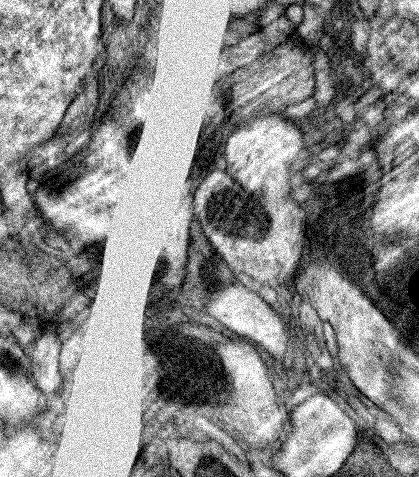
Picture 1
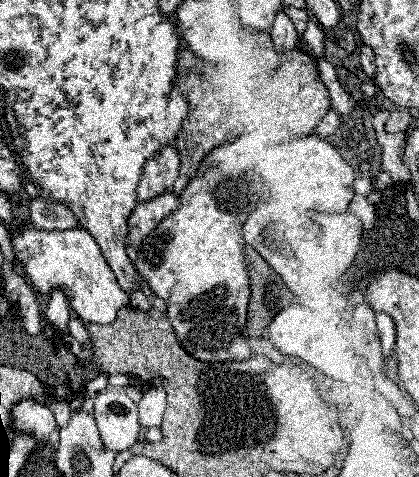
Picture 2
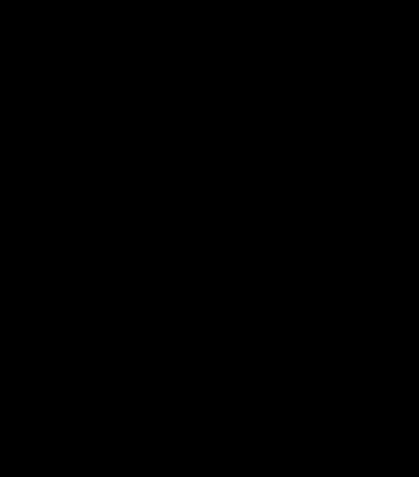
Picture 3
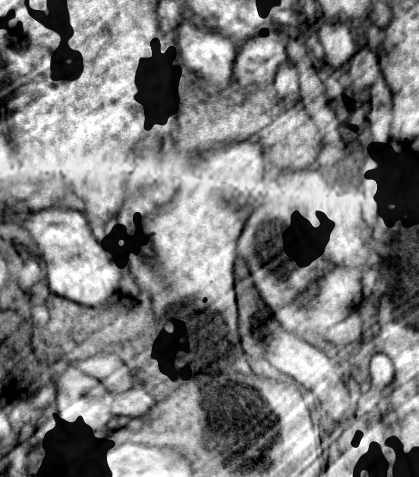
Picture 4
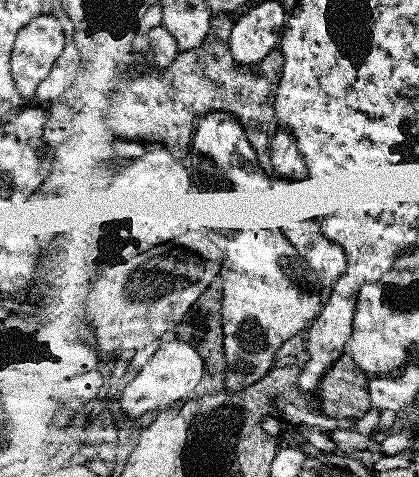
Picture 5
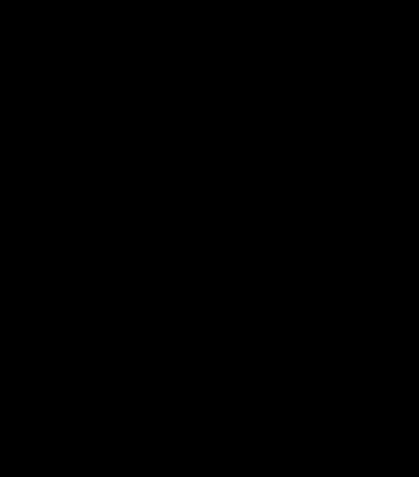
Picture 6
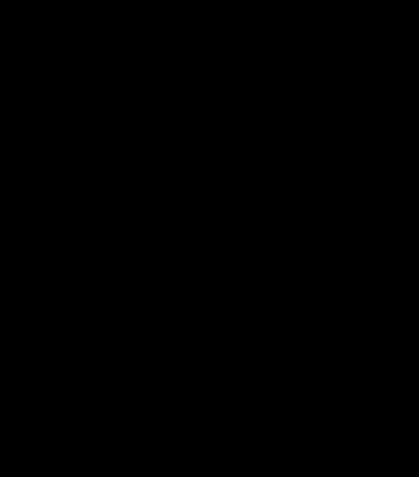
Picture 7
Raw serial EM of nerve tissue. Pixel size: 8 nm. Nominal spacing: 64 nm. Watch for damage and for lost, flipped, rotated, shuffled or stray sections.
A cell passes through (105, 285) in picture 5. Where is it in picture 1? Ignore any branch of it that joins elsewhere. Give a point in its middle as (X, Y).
(266, 240)

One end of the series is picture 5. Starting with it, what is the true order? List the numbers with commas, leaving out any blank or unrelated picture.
5, 1, 2, 4

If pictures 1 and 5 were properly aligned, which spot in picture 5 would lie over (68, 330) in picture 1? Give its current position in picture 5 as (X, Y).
(267, 423)

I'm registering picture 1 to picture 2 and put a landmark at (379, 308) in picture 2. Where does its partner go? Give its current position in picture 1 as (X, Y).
(324, 316)

